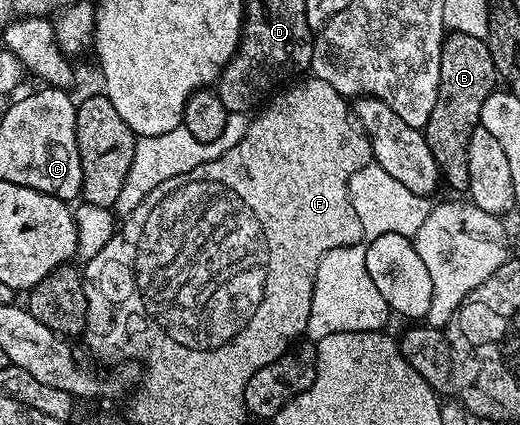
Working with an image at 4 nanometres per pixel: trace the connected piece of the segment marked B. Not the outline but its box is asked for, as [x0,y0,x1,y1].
[425,31,500,190]

